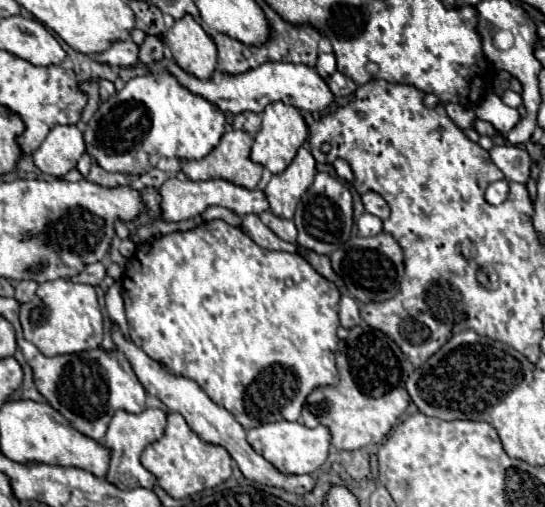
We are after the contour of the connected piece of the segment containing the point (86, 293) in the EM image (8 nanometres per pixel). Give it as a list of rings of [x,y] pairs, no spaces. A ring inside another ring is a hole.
[[[55,279],[55,281],[41,283],[35,297],[21,305],[21,327],[23,327],[25,339],[31,341],[47,357],[97,349],[103,339],[103,313],[97,301],[95,287],[85,283],[73,283],[71,279]]]

